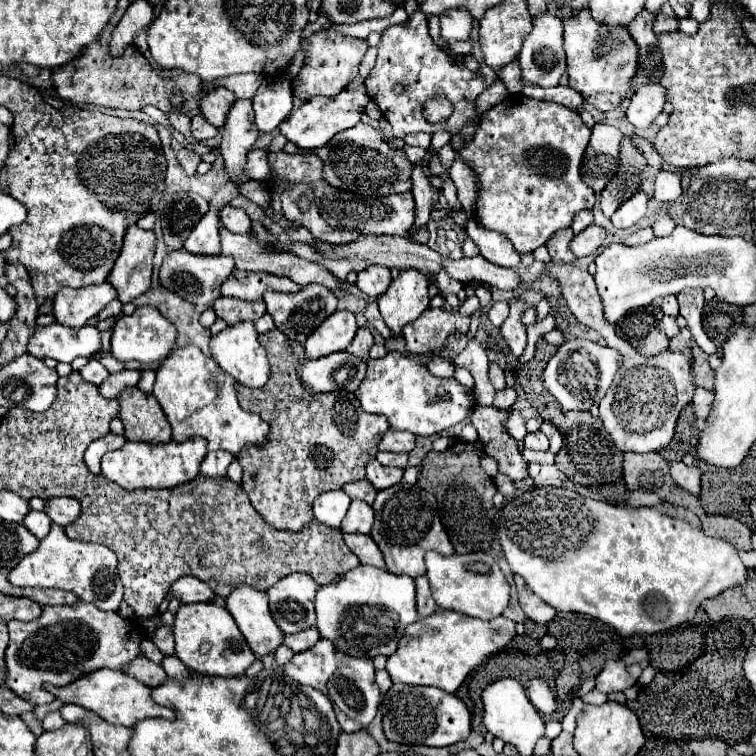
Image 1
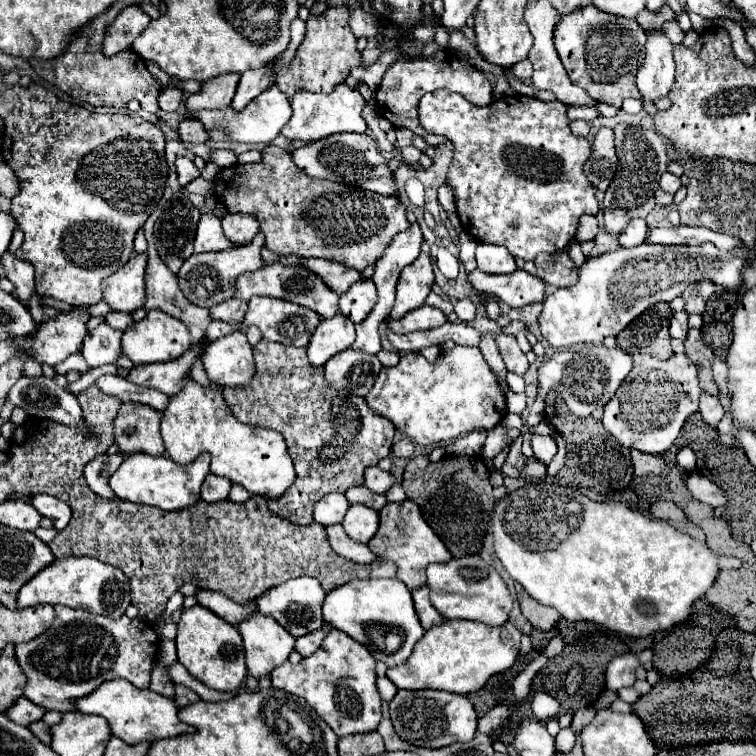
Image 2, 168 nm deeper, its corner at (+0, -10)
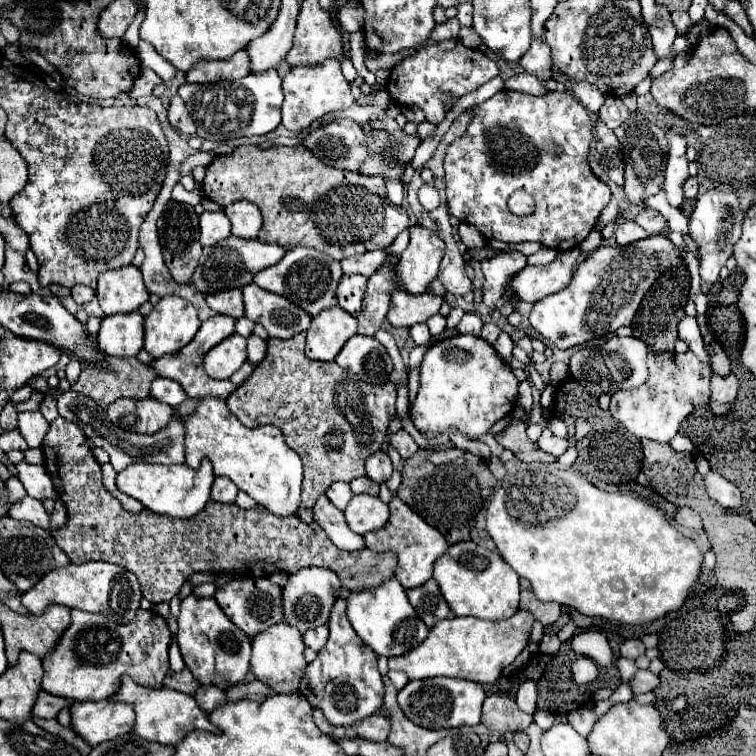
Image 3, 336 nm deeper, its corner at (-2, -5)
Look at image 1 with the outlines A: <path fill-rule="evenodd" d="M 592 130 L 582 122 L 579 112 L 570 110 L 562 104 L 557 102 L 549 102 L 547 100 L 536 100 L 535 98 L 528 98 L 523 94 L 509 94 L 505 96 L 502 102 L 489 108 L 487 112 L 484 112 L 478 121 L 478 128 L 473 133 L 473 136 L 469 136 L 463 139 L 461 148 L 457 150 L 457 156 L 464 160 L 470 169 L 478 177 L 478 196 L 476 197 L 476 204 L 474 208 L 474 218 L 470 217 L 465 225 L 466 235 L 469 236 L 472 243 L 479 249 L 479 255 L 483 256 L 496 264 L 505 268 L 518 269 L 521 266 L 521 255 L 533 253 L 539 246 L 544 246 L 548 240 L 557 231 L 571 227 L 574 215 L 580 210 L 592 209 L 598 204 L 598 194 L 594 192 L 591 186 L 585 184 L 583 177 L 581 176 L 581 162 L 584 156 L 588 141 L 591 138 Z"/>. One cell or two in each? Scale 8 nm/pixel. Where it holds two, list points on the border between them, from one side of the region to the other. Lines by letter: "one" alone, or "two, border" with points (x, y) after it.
A: two, border (473, 218), (485, 228), (503, 233), (513, 247), (521, 254)

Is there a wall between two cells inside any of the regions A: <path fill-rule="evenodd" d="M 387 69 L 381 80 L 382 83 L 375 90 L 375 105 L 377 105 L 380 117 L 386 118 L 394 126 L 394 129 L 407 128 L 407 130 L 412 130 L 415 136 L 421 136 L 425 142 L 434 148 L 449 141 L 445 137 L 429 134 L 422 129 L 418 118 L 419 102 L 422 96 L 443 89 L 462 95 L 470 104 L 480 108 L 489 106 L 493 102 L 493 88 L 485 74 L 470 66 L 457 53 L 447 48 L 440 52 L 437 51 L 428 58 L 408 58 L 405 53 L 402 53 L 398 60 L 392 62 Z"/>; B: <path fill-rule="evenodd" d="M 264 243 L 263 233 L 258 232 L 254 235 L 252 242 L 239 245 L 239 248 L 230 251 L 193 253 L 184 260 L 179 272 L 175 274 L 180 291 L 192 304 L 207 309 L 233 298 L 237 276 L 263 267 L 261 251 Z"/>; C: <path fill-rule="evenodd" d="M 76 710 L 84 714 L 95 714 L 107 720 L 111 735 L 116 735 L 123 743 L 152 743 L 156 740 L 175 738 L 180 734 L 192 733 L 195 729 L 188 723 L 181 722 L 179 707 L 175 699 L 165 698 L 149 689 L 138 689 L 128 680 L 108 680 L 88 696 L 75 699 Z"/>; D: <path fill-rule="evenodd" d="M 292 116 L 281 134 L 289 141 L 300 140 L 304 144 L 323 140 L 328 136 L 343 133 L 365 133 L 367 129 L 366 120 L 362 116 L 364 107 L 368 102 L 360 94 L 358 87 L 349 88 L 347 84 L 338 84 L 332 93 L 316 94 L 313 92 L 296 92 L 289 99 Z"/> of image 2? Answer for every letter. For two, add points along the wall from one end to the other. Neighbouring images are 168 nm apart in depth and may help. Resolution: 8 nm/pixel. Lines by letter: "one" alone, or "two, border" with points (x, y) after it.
A: one
B: one
C: one
D: one

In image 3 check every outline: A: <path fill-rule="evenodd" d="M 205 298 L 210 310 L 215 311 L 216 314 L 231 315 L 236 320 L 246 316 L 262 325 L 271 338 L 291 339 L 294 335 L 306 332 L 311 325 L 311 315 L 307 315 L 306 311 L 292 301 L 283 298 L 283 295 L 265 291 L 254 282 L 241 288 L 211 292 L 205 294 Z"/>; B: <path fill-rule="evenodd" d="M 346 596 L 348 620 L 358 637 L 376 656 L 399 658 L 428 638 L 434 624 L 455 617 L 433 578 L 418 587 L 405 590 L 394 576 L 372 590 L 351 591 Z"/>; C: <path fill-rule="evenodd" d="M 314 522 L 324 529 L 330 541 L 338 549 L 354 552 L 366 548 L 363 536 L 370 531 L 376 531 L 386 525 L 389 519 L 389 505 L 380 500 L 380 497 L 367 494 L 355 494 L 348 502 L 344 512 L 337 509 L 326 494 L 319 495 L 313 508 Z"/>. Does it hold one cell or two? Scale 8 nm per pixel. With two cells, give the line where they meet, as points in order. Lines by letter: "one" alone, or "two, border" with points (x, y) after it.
A: two, border (241, 288), (243, 302), (245, 315)
B: two, border (406, 590), (406, 596), (411, 607), (429, 628)
C: two, border (344, 512), (347, 526), (362, 536)

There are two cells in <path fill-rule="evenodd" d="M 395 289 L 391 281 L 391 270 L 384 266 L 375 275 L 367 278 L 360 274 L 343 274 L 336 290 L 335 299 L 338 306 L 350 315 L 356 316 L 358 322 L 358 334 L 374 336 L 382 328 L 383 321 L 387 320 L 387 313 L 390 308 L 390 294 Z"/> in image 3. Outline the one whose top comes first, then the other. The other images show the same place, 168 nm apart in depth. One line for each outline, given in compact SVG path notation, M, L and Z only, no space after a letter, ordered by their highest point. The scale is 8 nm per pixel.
M384 266L382 270L368 278L366 292L362 298L362 308L356 316L358 334L374 336L387 320L390 308L390 294L395 289L391 281L391 270Z
M343 274L336 290L338 306L350 315L357 316L362 308L368 278L360 274Z

